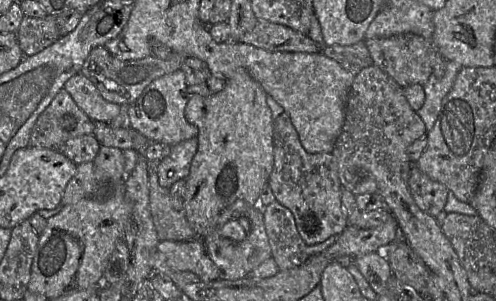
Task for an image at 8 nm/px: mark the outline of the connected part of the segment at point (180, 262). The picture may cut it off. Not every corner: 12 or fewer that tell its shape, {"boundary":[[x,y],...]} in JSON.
{"boundary":[[203,239],[160,241],[177,272],[203,282],[219,279]]}

